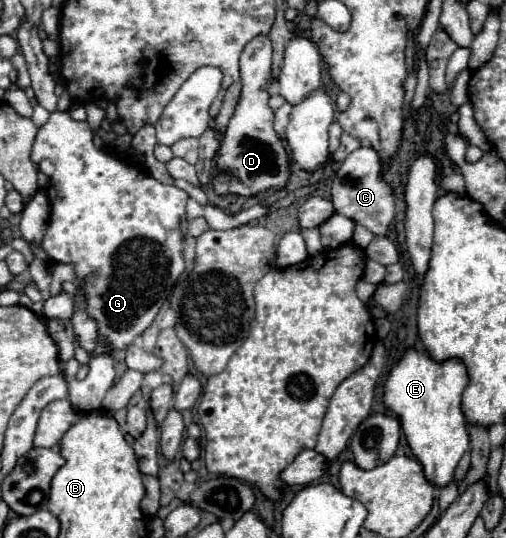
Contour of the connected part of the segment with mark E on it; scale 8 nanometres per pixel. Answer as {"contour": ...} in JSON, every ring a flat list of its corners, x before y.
{"contour":[[407,349,385,381,385,405,399,415,407,443,433,487,445,487,453,481,455,467,469,449,469,435,461,411,461,393,467,381,467,369,459,359,437,363,417,349]]}

